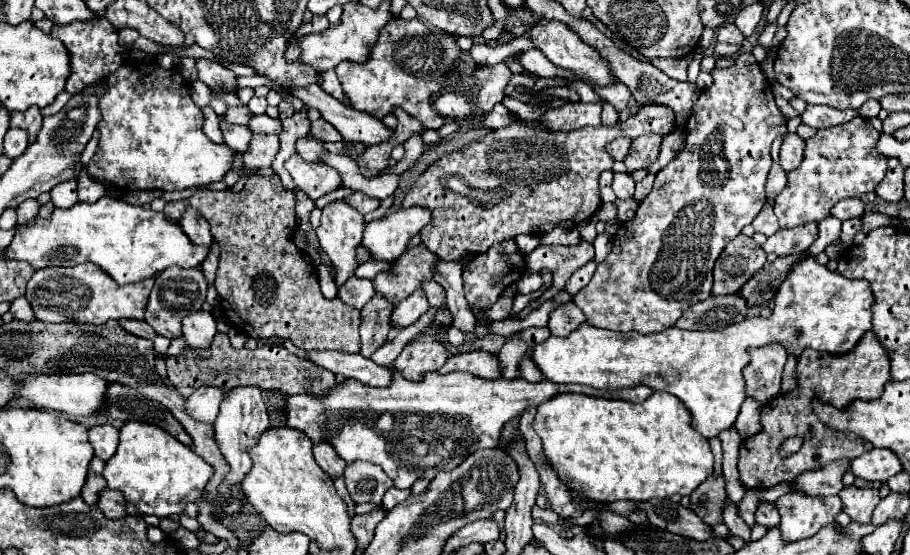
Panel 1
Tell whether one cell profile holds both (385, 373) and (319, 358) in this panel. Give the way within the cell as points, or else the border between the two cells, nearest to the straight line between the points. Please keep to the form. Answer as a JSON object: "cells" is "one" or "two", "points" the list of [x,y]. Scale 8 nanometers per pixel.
{"cells":"one","points":[[360,363]]}

